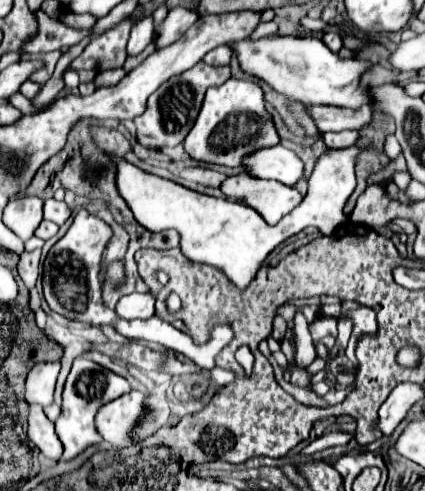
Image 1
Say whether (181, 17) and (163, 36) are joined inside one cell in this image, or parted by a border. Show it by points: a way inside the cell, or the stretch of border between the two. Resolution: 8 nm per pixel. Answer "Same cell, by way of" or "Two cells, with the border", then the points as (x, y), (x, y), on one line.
Same cell, by way of (173, 27)

